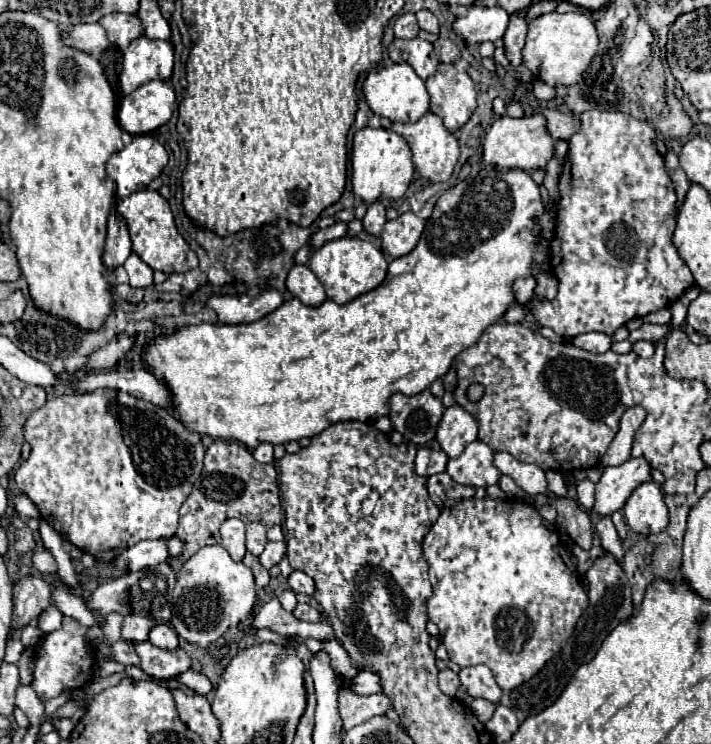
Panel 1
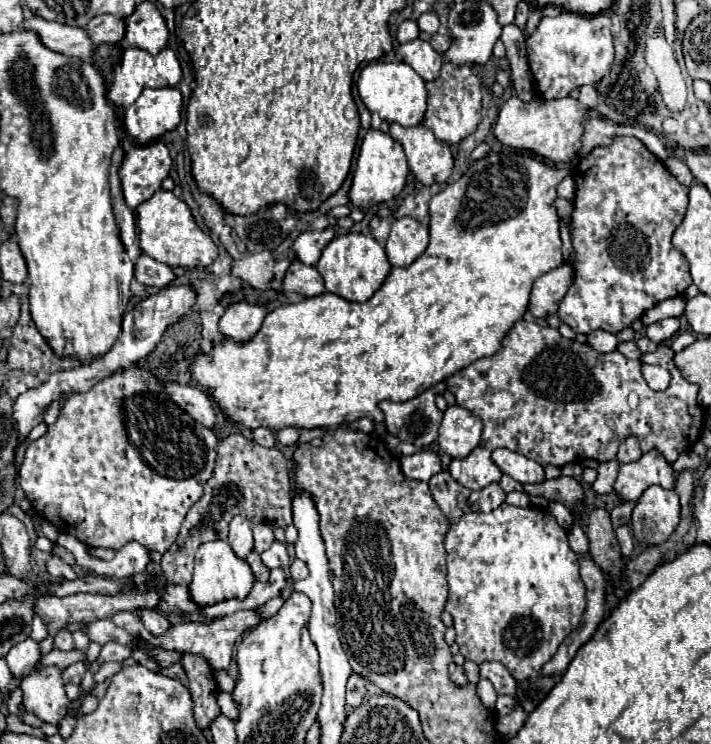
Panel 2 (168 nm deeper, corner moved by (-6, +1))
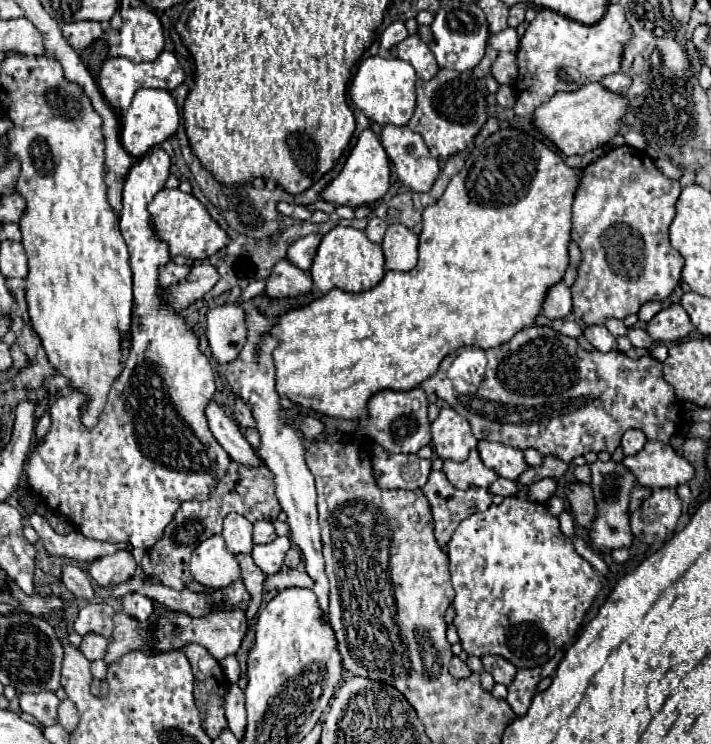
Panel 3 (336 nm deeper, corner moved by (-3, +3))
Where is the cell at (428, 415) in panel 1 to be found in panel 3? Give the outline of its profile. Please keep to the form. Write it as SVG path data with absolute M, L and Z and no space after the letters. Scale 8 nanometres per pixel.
M418 386L408 392L382 390L374 394L368 402L368 418L360 420L360 432L376 440L380 446L392 452L418 452L422 446L430 444L430 420L428 420L428 400L426 392Z

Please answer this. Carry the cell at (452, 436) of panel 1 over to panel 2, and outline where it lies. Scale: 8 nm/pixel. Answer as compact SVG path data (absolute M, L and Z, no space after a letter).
M449 406L439 426L439 448L451 458L467 458L479 446L483 424L461 406Z

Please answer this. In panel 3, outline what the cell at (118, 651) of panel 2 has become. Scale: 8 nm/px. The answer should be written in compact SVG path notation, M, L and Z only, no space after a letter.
M88 634L88 636L84 636L84 640L80 644L80 652L88 660L100 660L108 652L108 640L104 636L98 636L98 634Z

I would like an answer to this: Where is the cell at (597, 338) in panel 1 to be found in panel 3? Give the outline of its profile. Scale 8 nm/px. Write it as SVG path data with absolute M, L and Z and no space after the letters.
M588 326L588 328L584 328L584 336L600 352L610 352L610 350L618 348L616 338L608 332L606 326Z

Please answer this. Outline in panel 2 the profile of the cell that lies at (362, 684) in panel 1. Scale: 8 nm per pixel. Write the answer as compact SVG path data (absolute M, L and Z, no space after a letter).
M353 674L349 680L347 680L347 708L353 708L353 706L359 706L363 702L367 694L367 688L363 684L363 678L359 674Z

